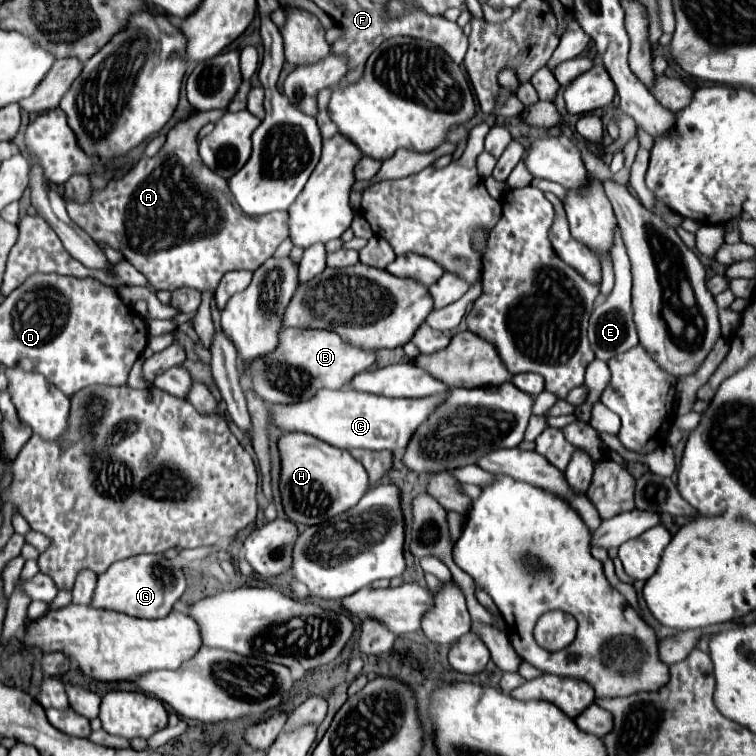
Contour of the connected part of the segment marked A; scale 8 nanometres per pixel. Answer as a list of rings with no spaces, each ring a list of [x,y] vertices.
[[[224,109],[194,111],[168,131],[164,147],[154,157],[142,157],[124,177],[110,181],[102,191],[94,191],[92,201],[84,205],[66,203],[68,215],[78,227],[82,227],[94,241],[118,249],[154,289],[174,291],[178,287],[192,287],[214,293],[224,273],[234,269],[258,269],[288,237],[288,211],[274,211],[262,217],[244,215],[230,193],[228,181],[202,163],[198,155],[198,131],[206,123],[216,123],[224,113]]]

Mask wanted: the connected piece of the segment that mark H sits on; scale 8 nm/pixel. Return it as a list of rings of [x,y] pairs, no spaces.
[[[284,433],[278,439],[280,497],[284,513],[300,525],[318,525],[324,517],[348,511],[368,489],[366,469],[344,449],[332,447],[306,433]]]

